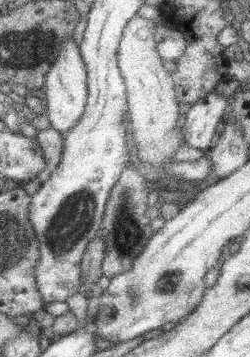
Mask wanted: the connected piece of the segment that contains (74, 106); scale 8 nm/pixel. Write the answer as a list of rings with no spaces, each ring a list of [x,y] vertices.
[[[72,38],[63,43],[63,47],[60,47],[59,57],[55,59],[55,63],[47,75],[47,82],[44,83],[44,96],[50,124],[55,129],[59,129],[63,136],[67,136],[69,130],[73,129],[81,121],[81,117],[85,116],[89,100],[88,68],[80,45]]]

